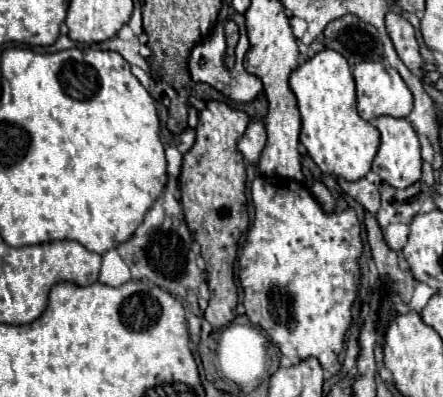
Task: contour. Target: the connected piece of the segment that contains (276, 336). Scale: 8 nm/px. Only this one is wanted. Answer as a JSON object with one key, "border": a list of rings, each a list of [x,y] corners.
{"border":[[[258,175],[252,181],[252,201],[256,217],[238,261],[246,315],[254,325],[260,325],[270,335],[272,343],[292,363],[316,357],[324,371],[336,375],[340,371],[338,353],[344,347],[344,335],[352,323],[352,305],[360,291],[360,219],[352,207],[342,213],[324,213],[322,205],[312,197],[304,183],[284,177]]]}

